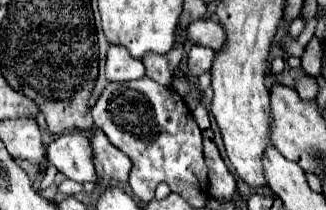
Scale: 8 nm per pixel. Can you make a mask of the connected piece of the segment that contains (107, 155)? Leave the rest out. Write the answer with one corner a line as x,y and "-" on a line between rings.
101,130
95,132
95,136
91,138
91,144
95,152
95,168
99,178
127,182
129,172
133,168
133,162
129,160
129,156
125,156
119,148
115,148

